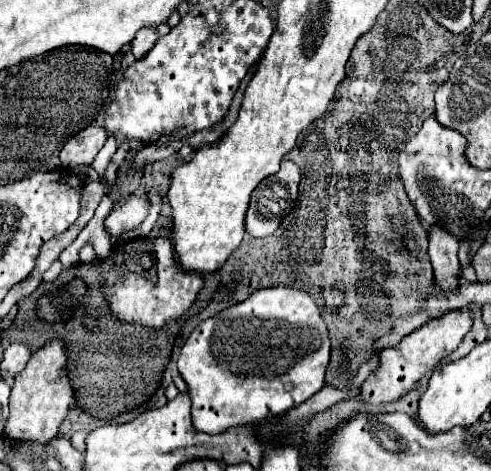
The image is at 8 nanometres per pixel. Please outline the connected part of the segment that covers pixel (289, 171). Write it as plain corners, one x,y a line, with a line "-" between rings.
283,159
279,173
263,179
261,185
253,191
245,223
253,237
265,237
279,227
285,213
293,209
299,179
301,171
297,163

